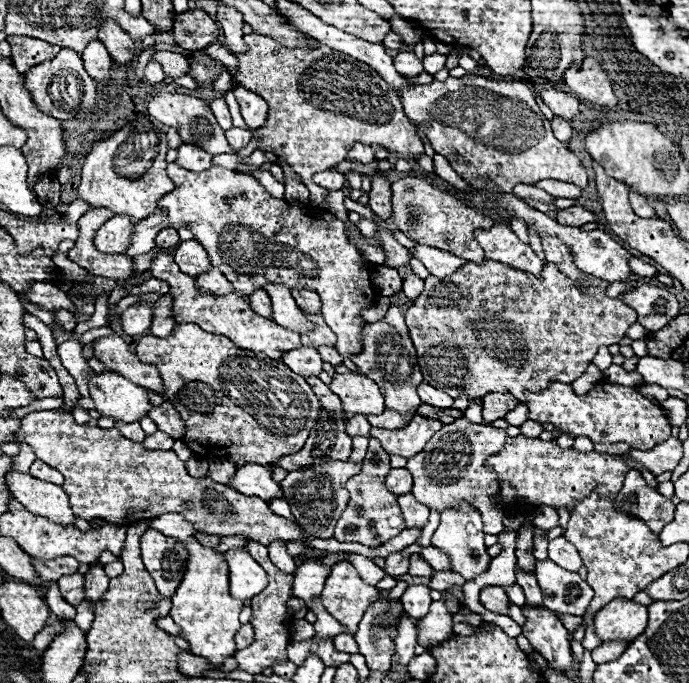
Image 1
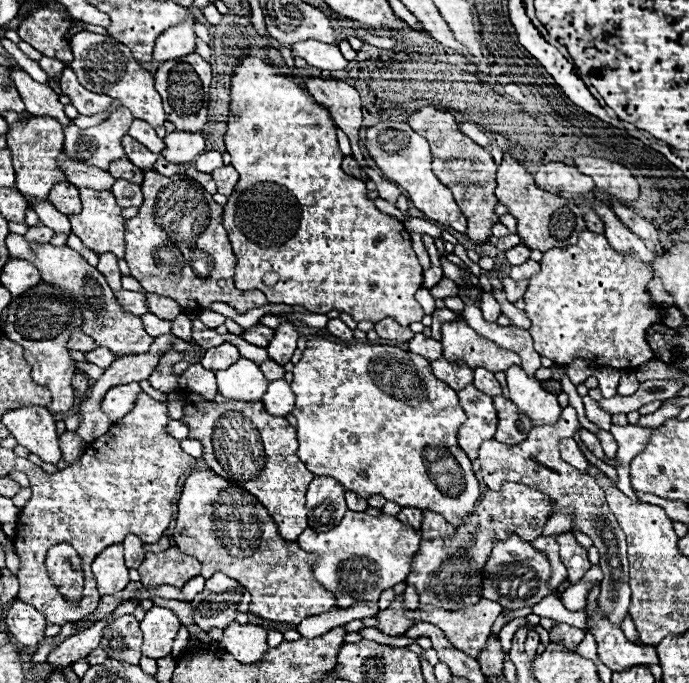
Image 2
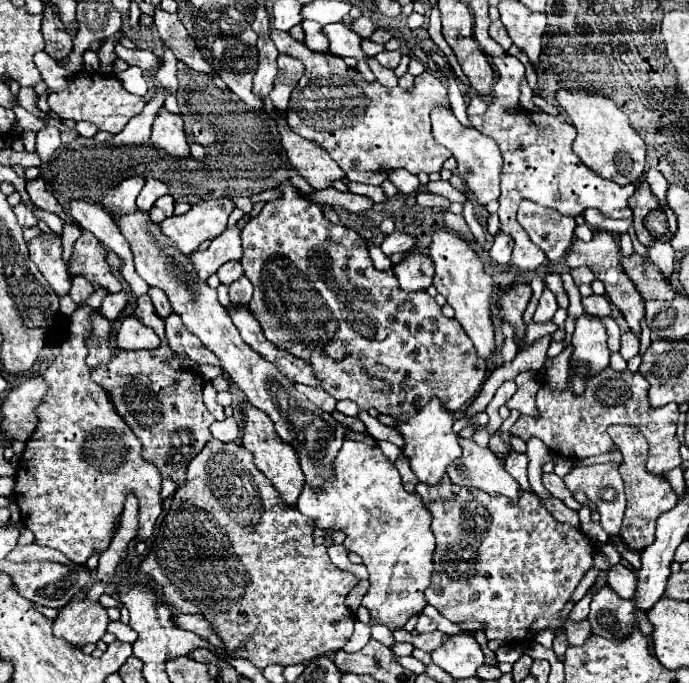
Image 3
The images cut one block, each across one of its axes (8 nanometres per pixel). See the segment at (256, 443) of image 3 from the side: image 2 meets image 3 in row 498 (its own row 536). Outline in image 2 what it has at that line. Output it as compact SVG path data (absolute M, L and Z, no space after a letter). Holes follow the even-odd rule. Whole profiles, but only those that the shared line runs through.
M184 392L184 416L182 422L188 426L190 440L202 444L202 458L208 468L218 476L234 476L242 488L252 492L274 516L280 534L286 540L296 540L308 526L306 522L306 488L314 480L314 474L306 470L298 458L296 428L286 418L272 416L264 404L224 400L216 394L214 400L206 400L196 392Z

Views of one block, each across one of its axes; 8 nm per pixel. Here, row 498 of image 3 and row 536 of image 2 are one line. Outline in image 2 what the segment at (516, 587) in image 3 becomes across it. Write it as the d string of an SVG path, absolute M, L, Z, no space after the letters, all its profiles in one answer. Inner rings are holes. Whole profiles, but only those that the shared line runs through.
M504 482L500 490L484 490L468 520L460 528L456 528L454 536L422 540L420 554L412 562L406 584L416 586L422 604L432 604L446 610L474 606L484 598L484 566L494 544L498 540L508 540L510 534L518 534L528 542L536 540L552 514L554 502L550 502L550 498L536 488L516 482Z

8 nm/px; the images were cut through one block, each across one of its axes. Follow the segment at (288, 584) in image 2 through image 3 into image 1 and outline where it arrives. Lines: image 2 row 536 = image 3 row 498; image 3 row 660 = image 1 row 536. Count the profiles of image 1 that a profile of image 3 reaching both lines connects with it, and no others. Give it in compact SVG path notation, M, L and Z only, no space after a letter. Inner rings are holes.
M40 410L22 418L18 440L30 444L40 460L64 474L64 492L76 516L104 518L108 524L130 526L140 520L152 520L168 512L186 516L196 530L216 536L246 534L268 546L274 540L302 540L304 530L270 512L270 506L256 498L244 496L234 488L214 480L192 478L174 450L148 450L140 442L124 438L116 428L90 428L74 422L72 412Z

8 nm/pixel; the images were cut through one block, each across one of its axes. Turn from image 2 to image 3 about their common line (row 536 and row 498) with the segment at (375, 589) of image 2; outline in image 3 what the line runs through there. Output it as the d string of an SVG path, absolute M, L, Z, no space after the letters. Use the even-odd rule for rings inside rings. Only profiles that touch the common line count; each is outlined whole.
M344 440L332 466L334 466L334 480L326 480L320 486L322 490L312 490L312 486L308 486L306 482L296 506L302 514L314 518L318 528L342 530L346 534L344 546L350 552L360 554L370 572L370 590L364 596L362 606L368 608L372 624L384 624L390 632L400 630L404 628L410 616L422 614L422 610L426 608L424 590L430 586L430 574L434 570L432 554L436 548L436 538L430 528L432 514L426 510L418 494L408 494L404 490L398 470L382 454L378 446L370 446L361 441Z

